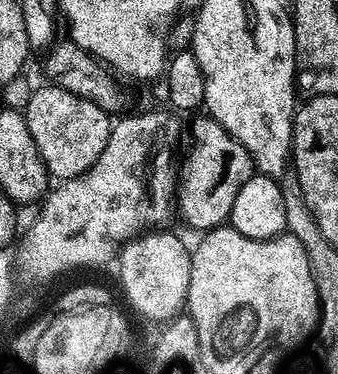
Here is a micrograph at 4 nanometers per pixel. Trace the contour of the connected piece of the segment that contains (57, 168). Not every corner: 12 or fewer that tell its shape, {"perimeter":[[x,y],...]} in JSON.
{"perimeter":[[62,85],[33,90],[29,135],[56,182],[89,171],[113,121]]}

